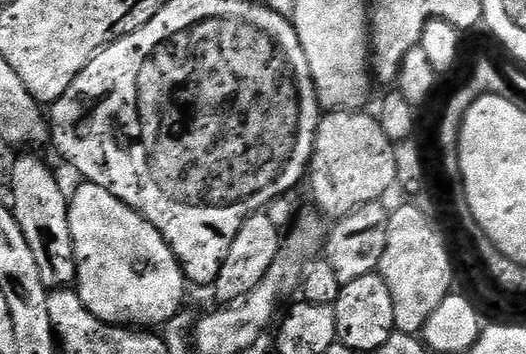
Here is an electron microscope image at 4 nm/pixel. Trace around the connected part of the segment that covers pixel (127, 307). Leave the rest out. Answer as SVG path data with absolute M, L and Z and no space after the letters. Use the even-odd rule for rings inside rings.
M86 181L80 184L75 192L70 192L67 208L77 265L74 286L81 301L85 301L85 309L89 309L93 317L106 323L114 323L117 327L162 328L178 311L184 310L183 298L189 290L187 277L178 257L165 241L165 237L161 237L161 233L147 218L125 205L125 201L113 197L109 189L101 189L101 185Z

